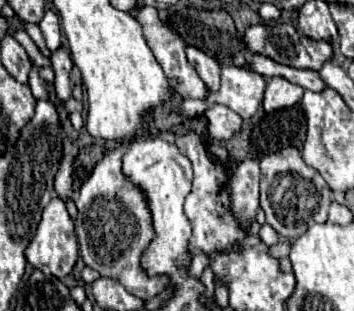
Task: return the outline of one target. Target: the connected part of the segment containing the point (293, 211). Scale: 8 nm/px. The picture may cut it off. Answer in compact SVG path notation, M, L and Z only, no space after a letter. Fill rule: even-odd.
M284 148L274 154L266 154L260 162L262 184L260 184L260 206L266 212L266 222L284 238L296 240L310 224L326 222L328 208L332 202L332 190L324 182L318 170L308 166L296 148Z

